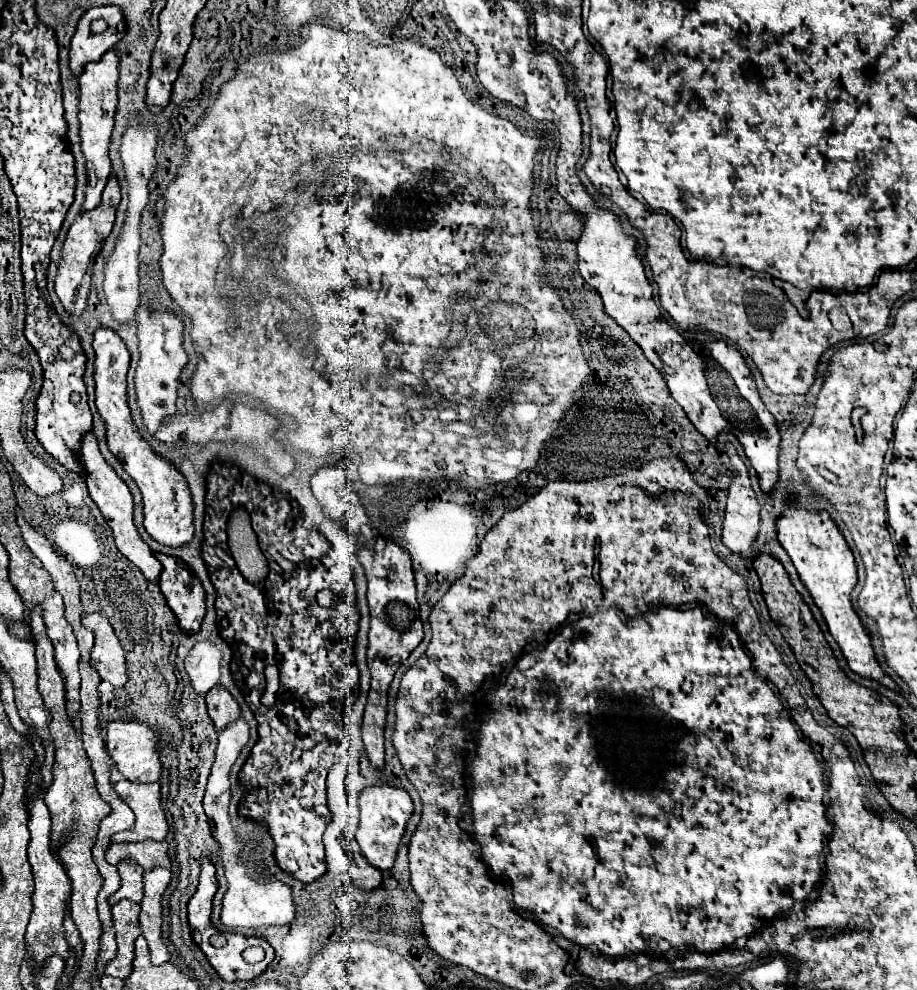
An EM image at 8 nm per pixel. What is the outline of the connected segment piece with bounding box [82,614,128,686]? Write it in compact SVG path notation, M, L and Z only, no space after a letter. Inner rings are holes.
M100 614L82 616L82 624L92 628L96 634L96 644L92 648L90 664L100 672L102 680L108 680L112 686L124 686L128 680L126 664L124 664L124 648L116 638L108 618Z

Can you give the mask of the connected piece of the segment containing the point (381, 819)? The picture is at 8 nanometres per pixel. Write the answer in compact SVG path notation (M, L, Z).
M378 784L378 786L368 786L358 794L358 806L360 806L360 822L358 822L356 840L362 848L362 854L378 870L390 870L396 860L404 826L414 810L412 800L404 788L392 784Z

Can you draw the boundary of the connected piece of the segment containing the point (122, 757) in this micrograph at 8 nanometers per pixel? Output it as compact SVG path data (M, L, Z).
M116 720L108 724L108 736L106 736L106 746L108 752L112 756L112 760L116 762L118 772L128 778L130 782L140 780L140 782L156 782L162 774L162 764L160 764L160 756L158 756L158 736L152 728L148 728L146 724L138 722L138 720Z

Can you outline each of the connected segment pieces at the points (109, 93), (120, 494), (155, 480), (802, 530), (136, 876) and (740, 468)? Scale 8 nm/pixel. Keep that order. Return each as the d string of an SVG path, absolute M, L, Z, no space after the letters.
M112 48L102 56L100 62L86 64L84 72L78 76L78 84L80 84L80 112L78 112L80 138L82 138L82 152L88 160L86 162L88 188L86 188L84 210L92 210L92 208L96 208L96 204L100 204L102 190L108 182L108 174L112 172L108 148L110 148L110 136L112 136L112 128L114 128L114 112L116 112L116 104L118 104L118 96L116 96L118 62L120 62L120 58L116 56L116 50Z
M88 432L84 434L84 440L80 444L80 464L84 466L84 480L86 480L86 486L90 490L90 496L92 500L96 502L98 510L102 512L102 516L106 518L108 526L112 528L114 532L114 538L116 538L116 546L118 550L130 560L134 562L144 576L148 576L148 580L158 580L160 572L162 572L162 566L158 564L154 552L150 550L150 546L142 540L142 536L138 534L136 526L134 526L134 520L132 520L132 494L130 494L130 488L126 486L126 482L122 478L118 478L118 474L114 472L114 468L104 460L104 456L100 454L98 450L98 440L94 436L94 432Z
M100 326L94 332L94 350L96 350L96 408L102 414L108 426L108 448L120 458L124 470L138 484L144 498L144 528L148 534L166 546L184 546L194 536L192 524L192 496L184 476L176 470L170 460L158 456L150 444L140 436L136 424L132 422L132 414L126 400L126 372L130 364L130 352L122 338L110 330Z
M790 504L786 514L778 518L776 526L778 526L778 540L780 540L782 548L792 558L792 564L794 564L802 584L808 588L814 604L818 604L818 608L828 624L828 630L834 636L836 644L840 646L850 670L856 672L858 676L876 680L894 692L900 692L896 682L880 668L874 648L872 648L870 632L864 628L860 616L852 608L850 592L856 586L856 564L854 564L854 556L852 556L844 536L838 532L836 524L834 524L834 520L826 512L808 512L808 510L802 510L802 508L796 508Z
M124 860L118 864L118 872L122 878L122 886L118 892L110 896L110 904L114 906L118 900L128 898L132 902L140 902L144 898L144 884L142 884L142 868L134 860Z
M726 444L728 448L728 456L734 464L734 480L730 484L730 492L728 492L728 506L726 506L726 516L724 516L724 530L722 530L722 544L738 554L738 556L748 556L752 544L756 542L758 530L760 530L760 504L756 500L756 494L750 486L750 478L748 478L748 468L744 466L744 462L740 460L740 456L736 454L736 448L732 444Z

